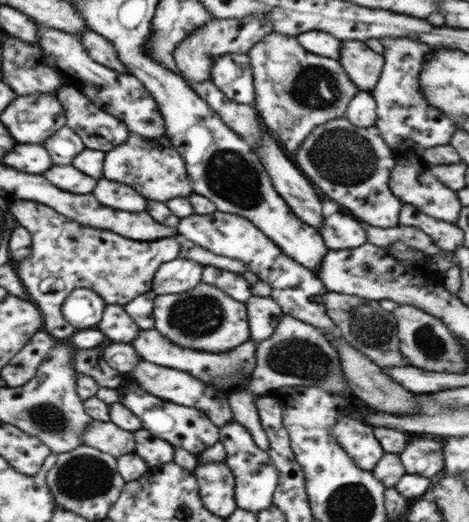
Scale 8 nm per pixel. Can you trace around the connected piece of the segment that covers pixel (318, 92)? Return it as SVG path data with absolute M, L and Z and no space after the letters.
M273 31L247 55L254 75L255 111L265 129L292 153L315 127L345 116L350 100L359 92L338 60L308 52L296 37Z

